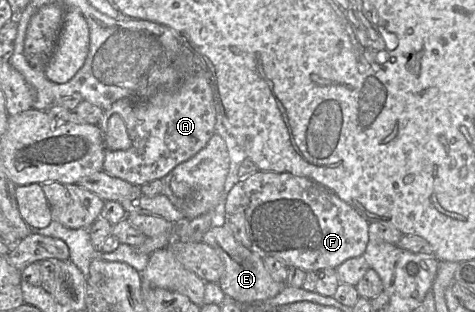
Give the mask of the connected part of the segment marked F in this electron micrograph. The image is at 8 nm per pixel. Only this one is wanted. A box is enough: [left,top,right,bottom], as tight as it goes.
[225,170,370,272]

